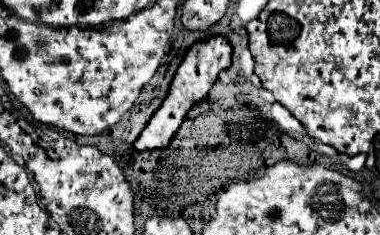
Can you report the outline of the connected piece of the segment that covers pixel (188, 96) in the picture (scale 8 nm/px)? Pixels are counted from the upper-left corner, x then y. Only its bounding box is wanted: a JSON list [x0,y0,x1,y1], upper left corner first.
[135,36,231,150]

